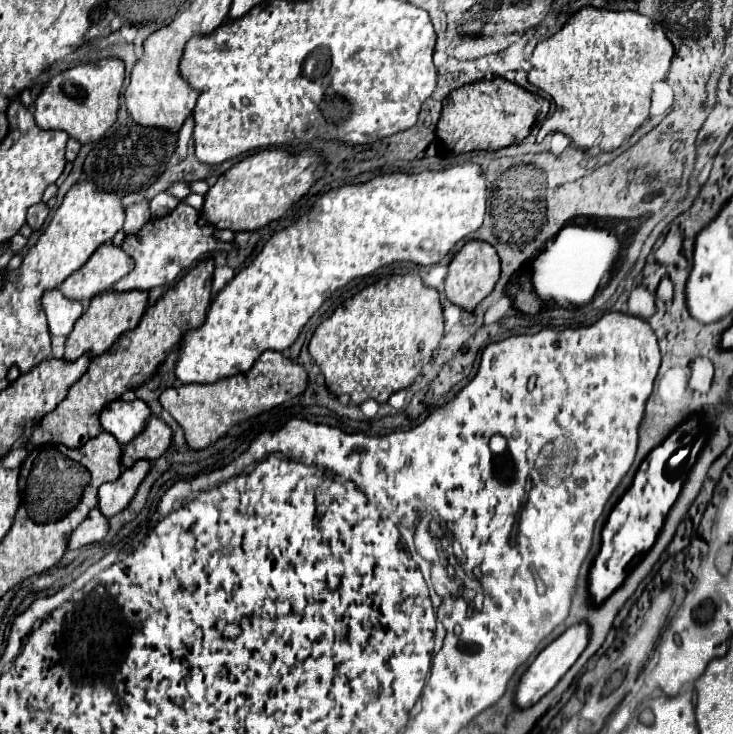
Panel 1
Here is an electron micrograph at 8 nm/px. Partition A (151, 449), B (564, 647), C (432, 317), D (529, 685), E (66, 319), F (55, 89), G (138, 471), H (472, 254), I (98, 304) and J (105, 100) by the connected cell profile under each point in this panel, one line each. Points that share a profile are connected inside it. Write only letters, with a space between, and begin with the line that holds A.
A
B D
C
E
F J
G
H
I

